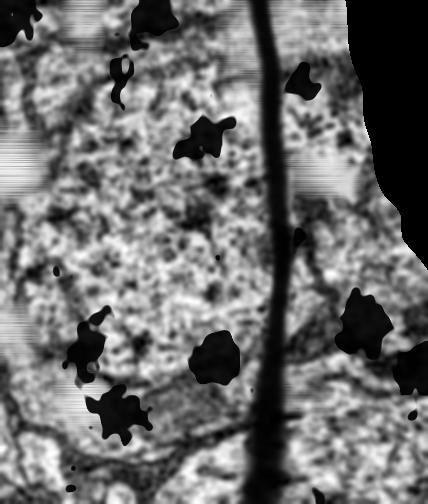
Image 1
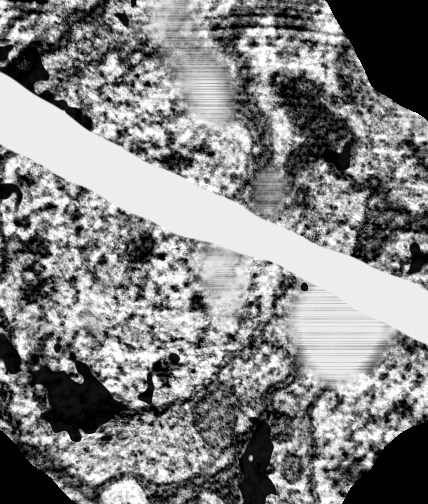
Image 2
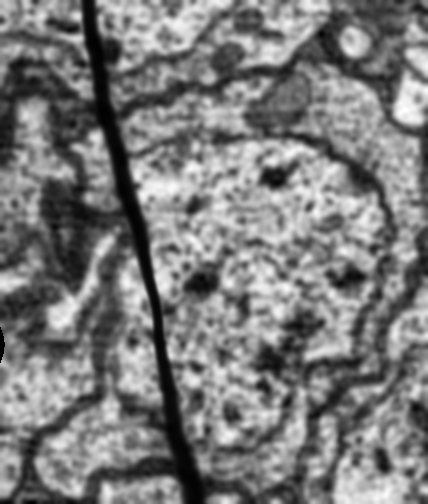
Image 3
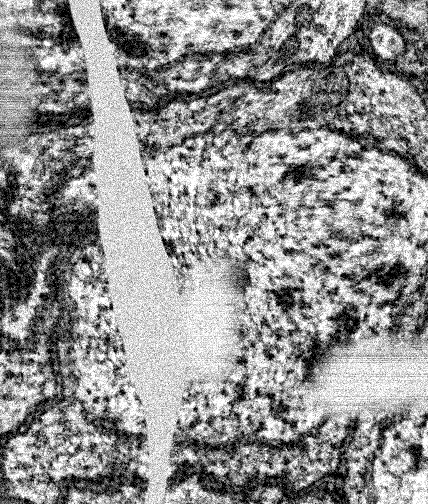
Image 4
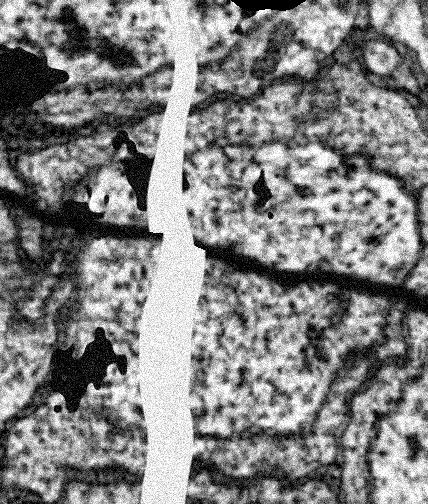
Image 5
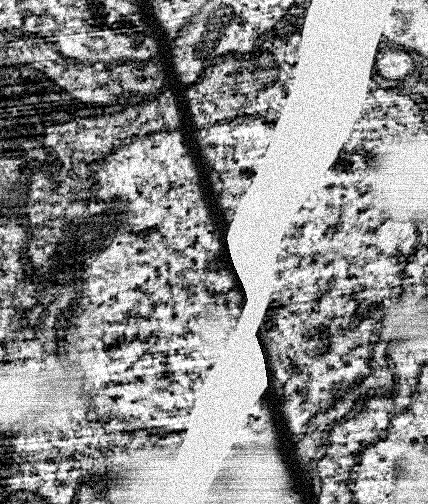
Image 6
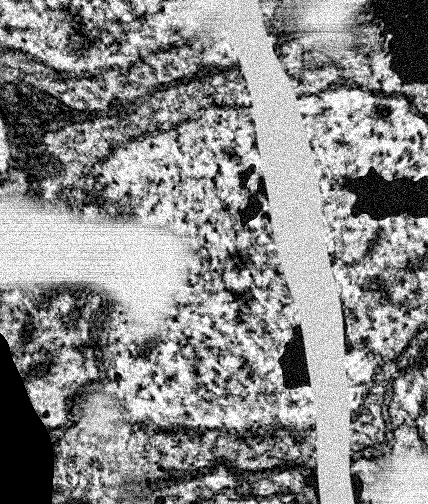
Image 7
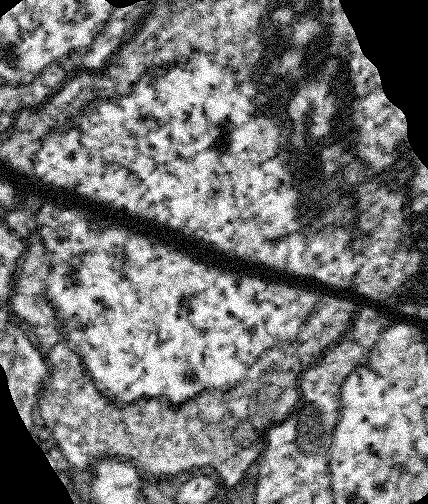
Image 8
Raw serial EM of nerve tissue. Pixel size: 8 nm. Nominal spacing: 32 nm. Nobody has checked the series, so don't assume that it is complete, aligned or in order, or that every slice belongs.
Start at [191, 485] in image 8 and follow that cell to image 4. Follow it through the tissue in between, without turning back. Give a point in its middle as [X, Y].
[387, 43]

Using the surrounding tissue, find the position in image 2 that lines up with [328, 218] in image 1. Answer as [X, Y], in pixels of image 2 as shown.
[333, 122]

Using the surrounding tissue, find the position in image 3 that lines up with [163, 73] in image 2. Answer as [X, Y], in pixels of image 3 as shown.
[135, 375]

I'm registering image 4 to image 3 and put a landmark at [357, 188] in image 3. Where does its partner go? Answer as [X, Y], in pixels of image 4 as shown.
[412, 182]

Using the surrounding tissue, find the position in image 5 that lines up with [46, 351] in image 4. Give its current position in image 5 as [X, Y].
[57, 333]

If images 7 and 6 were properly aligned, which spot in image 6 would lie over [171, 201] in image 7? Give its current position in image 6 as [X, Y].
[164, 204]

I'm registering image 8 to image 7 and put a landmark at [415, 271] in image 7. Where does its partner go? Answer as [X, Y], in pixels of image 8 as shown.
[72, 256]

